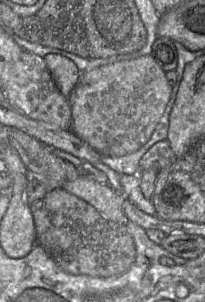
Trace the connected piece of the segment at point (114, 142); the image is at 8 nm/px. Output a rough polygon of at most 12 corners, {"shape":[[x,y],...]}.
{"shape":[[151,54],[81,73],[70,129],[99,154],[139,150],[172,87]]}

